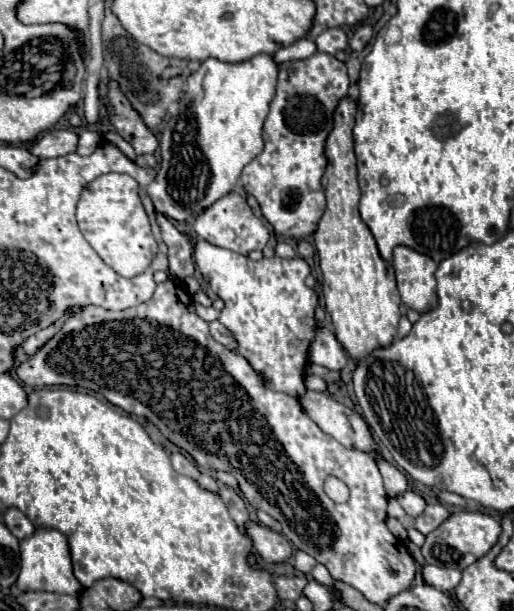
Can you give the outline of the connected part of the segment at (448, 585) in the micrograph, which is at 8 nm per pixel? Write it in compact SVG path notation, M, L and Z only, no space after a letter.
M413 554L413 558L423 566L423 578L427 584L435 586L441 592L451 592L459 582L461 582L461 572L455 568L439 568L425 564L421 554Z

